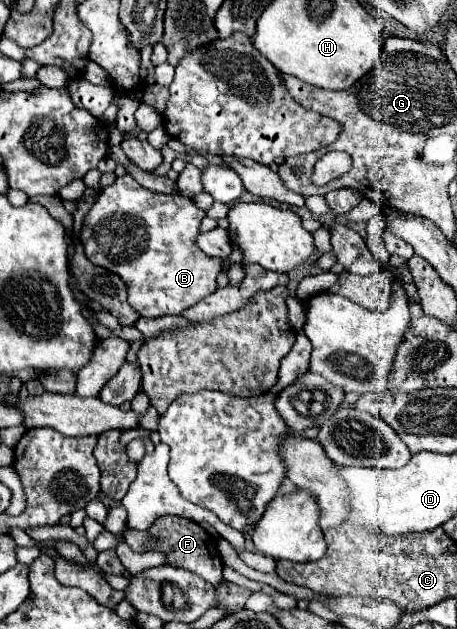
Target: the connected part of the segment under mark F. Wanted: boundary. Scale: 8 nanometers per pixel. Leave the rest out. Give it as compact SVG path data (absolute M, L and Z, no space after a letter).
M167 515L167 517L159 517L151 529L147 531L129 531L125 533L125 543L137 551L137 553L143 553L141 549L141 541L147 537L147 535L155 535L159 537L159 545L157 545L157 551L163 551L169 559L169 565L175 565L175 567L183 567L183 569L189 569L197 575L201 575L205 581L213 583L213 585L219 585L221 583L221 569L223 569L223 563L221 563L221 557L217 553L217 547L215 547L215 539L195 521L189 521L185 517L173 517L173 515Z

